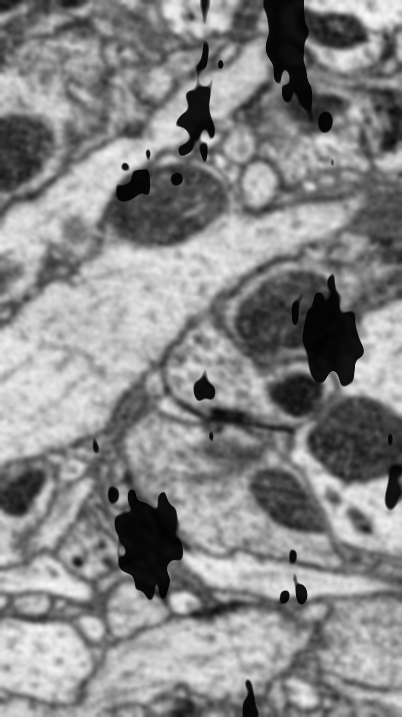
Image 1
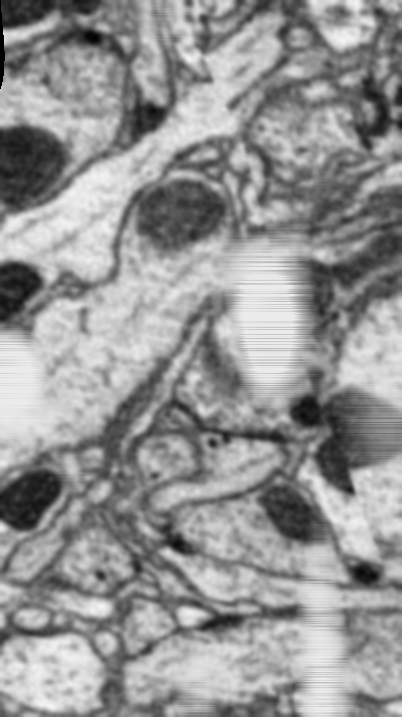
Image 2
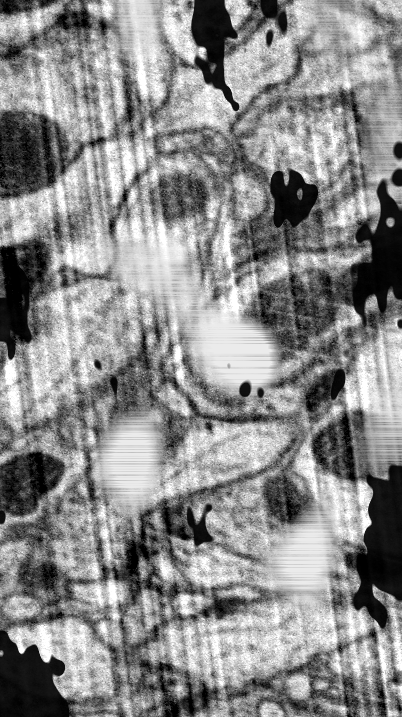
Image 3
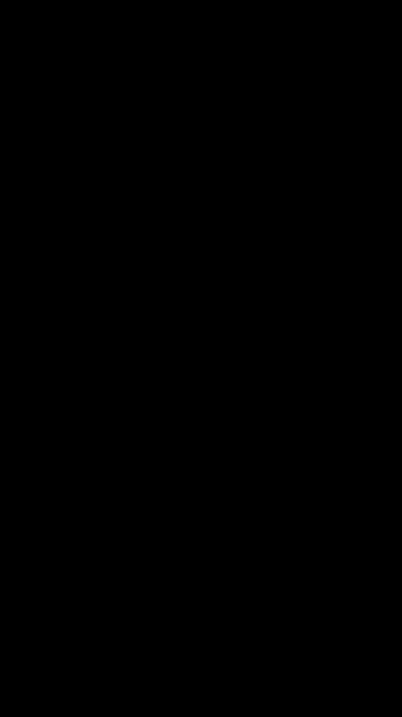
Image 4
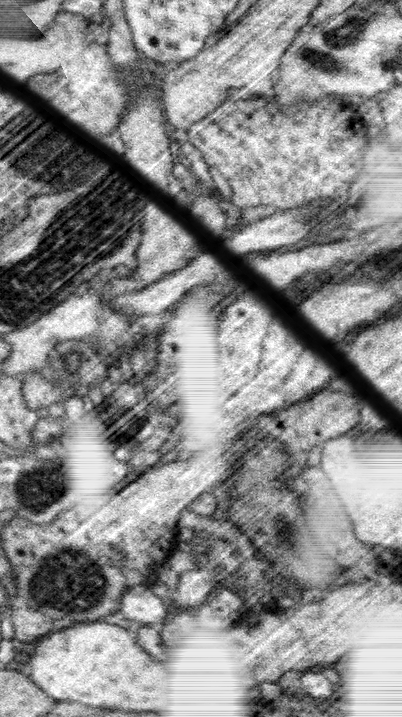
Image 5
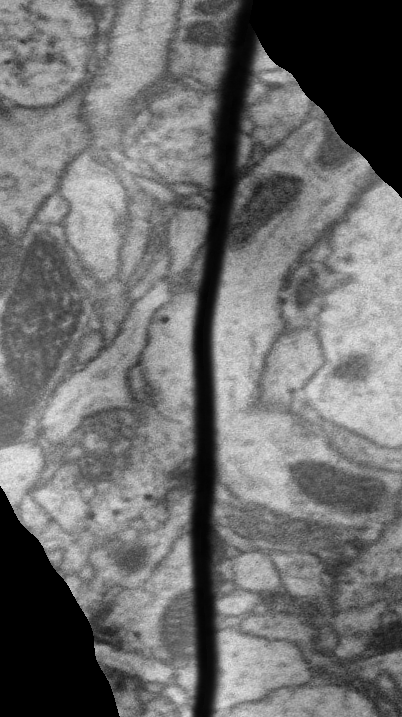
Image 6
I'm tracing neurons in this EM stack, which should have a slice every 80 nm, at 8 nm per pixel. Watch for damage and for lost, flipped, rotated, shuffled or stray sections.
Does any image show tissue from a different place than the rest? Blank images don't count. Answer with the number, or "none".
none

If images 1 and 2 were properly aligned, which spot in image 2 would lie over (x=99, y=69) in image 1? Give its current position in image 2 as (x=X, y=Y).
(x=104, y=82)

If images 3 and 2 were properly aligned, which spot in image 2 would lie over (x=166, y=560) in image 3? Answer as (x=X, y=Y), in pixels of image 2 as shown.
(x=171, y=573)

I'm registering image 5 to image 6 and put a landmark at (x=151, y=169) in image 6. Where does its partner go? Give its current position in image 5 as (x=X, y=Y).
(x=199, y=158)

